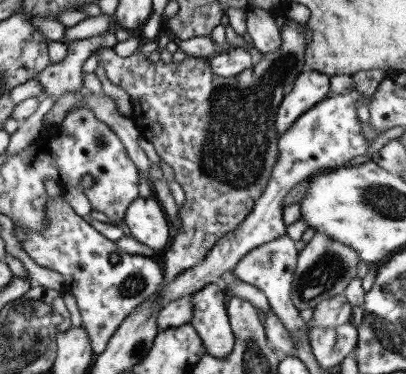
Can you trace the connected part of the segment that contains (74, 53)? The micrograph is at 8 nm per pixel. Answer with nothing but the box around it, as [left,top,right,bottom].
[33,28,117,101]

